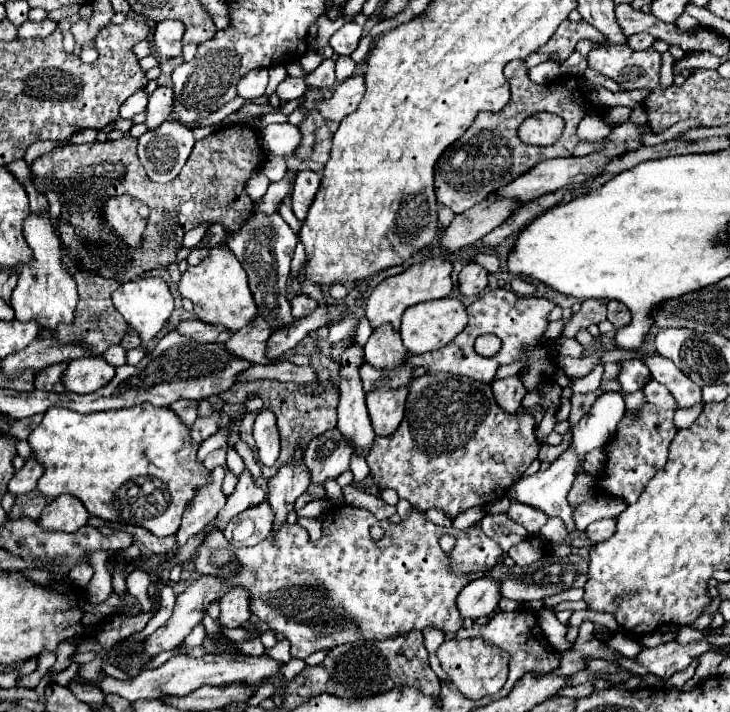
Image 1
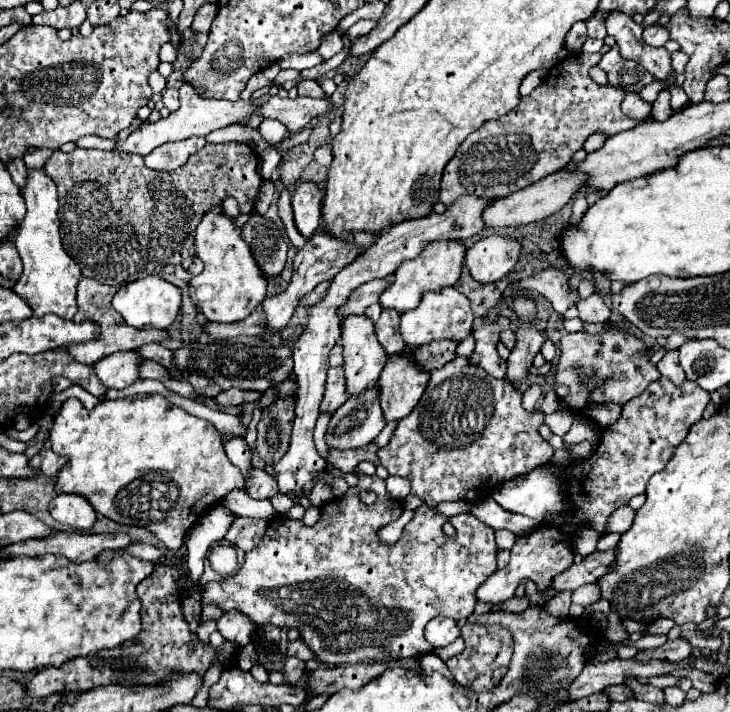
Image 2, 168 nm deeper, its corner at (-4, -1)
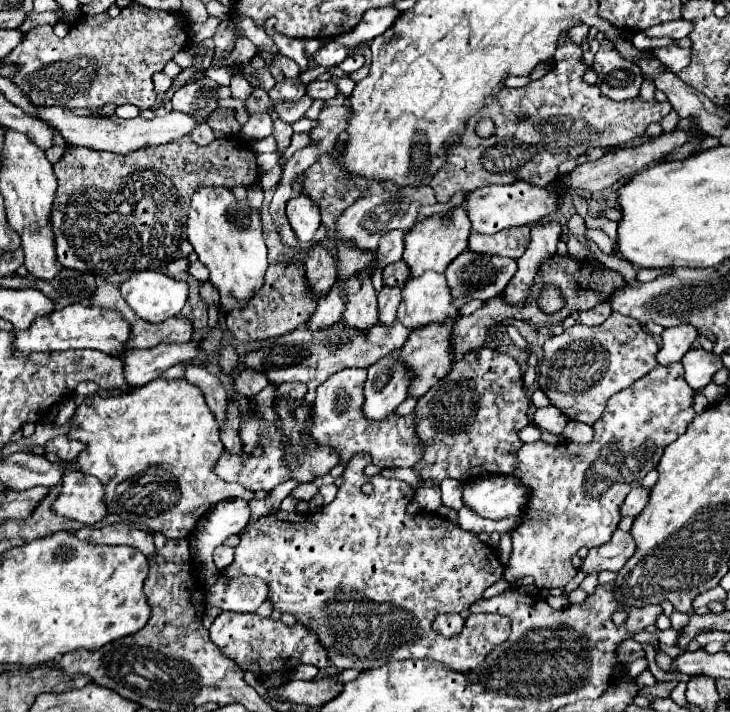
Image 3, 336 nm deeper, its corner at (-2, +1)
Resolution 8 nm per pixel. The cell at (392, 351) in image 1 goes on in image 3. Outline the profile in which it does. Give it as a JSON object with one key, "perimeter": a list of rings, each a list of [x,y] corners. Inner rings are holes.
{"perimeter":[[[384,287],[378,293],[378,321],[382,325],[392,325],[396,321],[396,311],[398,311],[400,301],[402,301],[400,287],[396,287],[396,289]]]}

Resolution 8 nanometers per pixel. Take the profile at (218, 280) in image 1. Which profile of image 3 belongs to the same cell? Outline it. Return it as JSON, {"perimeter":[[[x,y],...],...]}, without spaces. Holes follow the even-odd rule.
{"perimeter":[[[206,187],[196,191],[192,197],[186,235],[198,261],[210,271],[208,283],[220,293],[220,301],[216,305],[218,313],[228,315],[234,309],[244,309],[260,291],[260,285],[264,285],[264,273],[268,269],[260,213],[250,209],[246,199],[236,201],[228,189]]]}

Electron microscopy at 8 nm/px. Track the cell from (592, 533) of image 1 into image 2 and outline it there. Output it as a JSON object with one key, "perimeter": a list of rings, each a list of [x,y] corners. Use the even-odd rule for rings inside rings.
{"perimeter":[[[628,505],[618,507],[608,519],[608,531],[612,531],[612,533],[626,533],[626,529],[634,523],[634,515],[636,515],[636,509],[632,509]]]}

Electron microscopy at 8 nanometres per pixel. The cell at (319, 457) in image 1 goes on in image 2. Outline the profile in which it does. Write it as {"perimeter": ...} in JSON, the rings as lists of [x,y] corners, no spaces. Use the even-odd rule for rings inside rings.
{"perimeter":[[[378,385],[348,399],[330,419],[326,431],[326,445],[338,449],[358,449],[372,443],[386,421],[382,419]]]}

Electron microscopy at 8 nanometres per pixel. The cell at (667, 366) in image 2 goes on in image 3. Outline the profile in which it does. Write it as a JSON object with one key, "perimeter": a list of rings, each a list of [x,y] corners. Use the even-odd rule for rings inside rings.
{"perimeter":[[[678,325],[676,329],[664,329],[664,333],[662,333],[664,343],[656,355],[658,363],[664,367],[678,363],[684,357],[684,353],[690,349],[696,335],[698,335],[698,331],[692,329],[690,325]]]}

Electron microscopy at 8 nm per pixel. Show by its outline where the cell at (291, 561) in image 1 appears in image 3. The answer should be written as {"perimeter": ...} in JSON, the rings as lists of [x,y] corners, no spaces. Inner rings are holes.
{"perimeter":[[[360,453],[356,457],[352,457],[344,469],[344,483],[338,487],[338,495],[332,503],[324,505],[320,511],[314,511],[314,513],[286,513],[286,511],[276,511],[272,515],[266,515],[266,517],[260,517],[248,531],[242,533],[242,541],[240,545],[236,547],[236,557],[234,557],[234,563],[230,567],[224,569],[224,575],[234,579],[234,577],[240,577],[240,575],[252,575],[252,577],[260,577],[268,583],[268,599],[272,603],[274,609],[278,609],[280,613],[290,613],[296,617],[298,623],[302,623],[304,627],[308,627],[312,633],[316,633],[316,637],[320,639],[322,647],[326,649],[328,653],[328,659],[342,671],[342,669],[374,669],[374,667],[382,667],[394,659],[434,659],[438,663],[444,663],[448,665],[450,669],[454,669],[456,673],[470,673],[474,671],[476,667],[480,667],[488,653],[502,645],[508,635],[510,635],[510,621],[508,617],[504,615],[470,615],[464,623],[464,629],[462,633],[456,637],[456,641],[448,639],[448,637],[440,637],[438,633],[434,633],[432,629],[426,629],[426,625],[432,625],[435,617],[439,613],[460,613],[464,609],[468,609],[474,601],[482,599],[482,593],[484,589],[488,589],[490,585],[494,585],[500,577],[502,577],[502,571],[504,571],[504,565],[500,563],[498,559],[498,553],[494,549],[490,549],[486,543],[482,543],[476,535],[460,529],[458,525],[450,523],[448,519],[444,517],[438,517],[436,513],[428,513],[428,511],[420,511],[418,515],[408,515],[406,513],[406,505],[412,501],[414,497],[414,489],[404,483],[404,481],[398,481],[398,479],[386,479],[382,475],[374,475],[374,477],[368,477],[364,473],[364,467],[370,463],[372,459],[366,455],[366,453]],[[370,481],[374,485],[374,493],[372,495],[364,495],[360,491],[362,483]]]}

